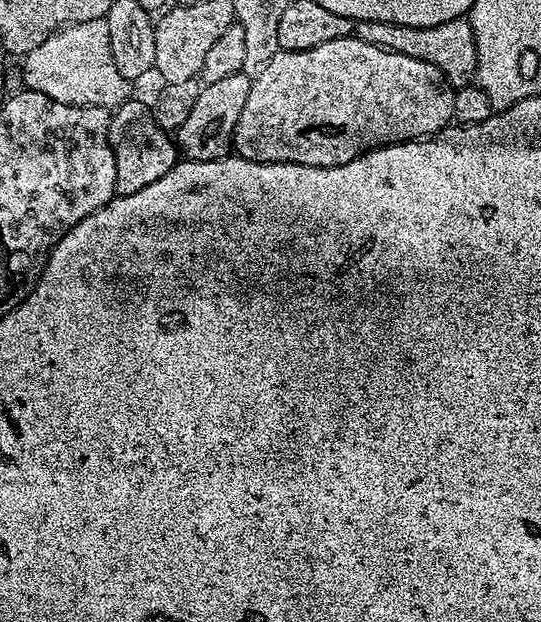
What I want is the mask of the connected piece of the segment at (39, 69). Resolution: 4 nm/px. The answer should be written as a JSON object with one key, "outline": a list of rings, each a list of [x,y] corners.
{"outline":[[[104,19],[74,21],[49,33],[48,38],[23,58],[23,88],[33,89],[67,105],[115,107],[129,100],[130,83],[118,75],[114,55],[110,55],[110,31]]]}

